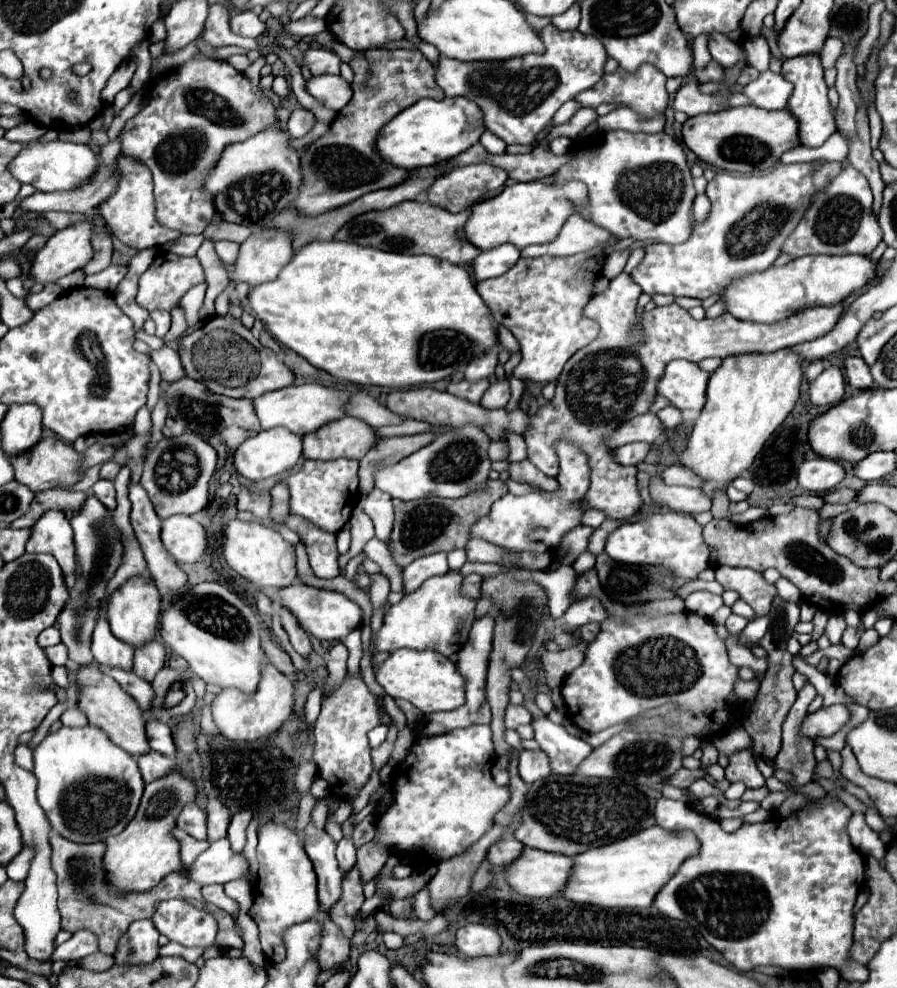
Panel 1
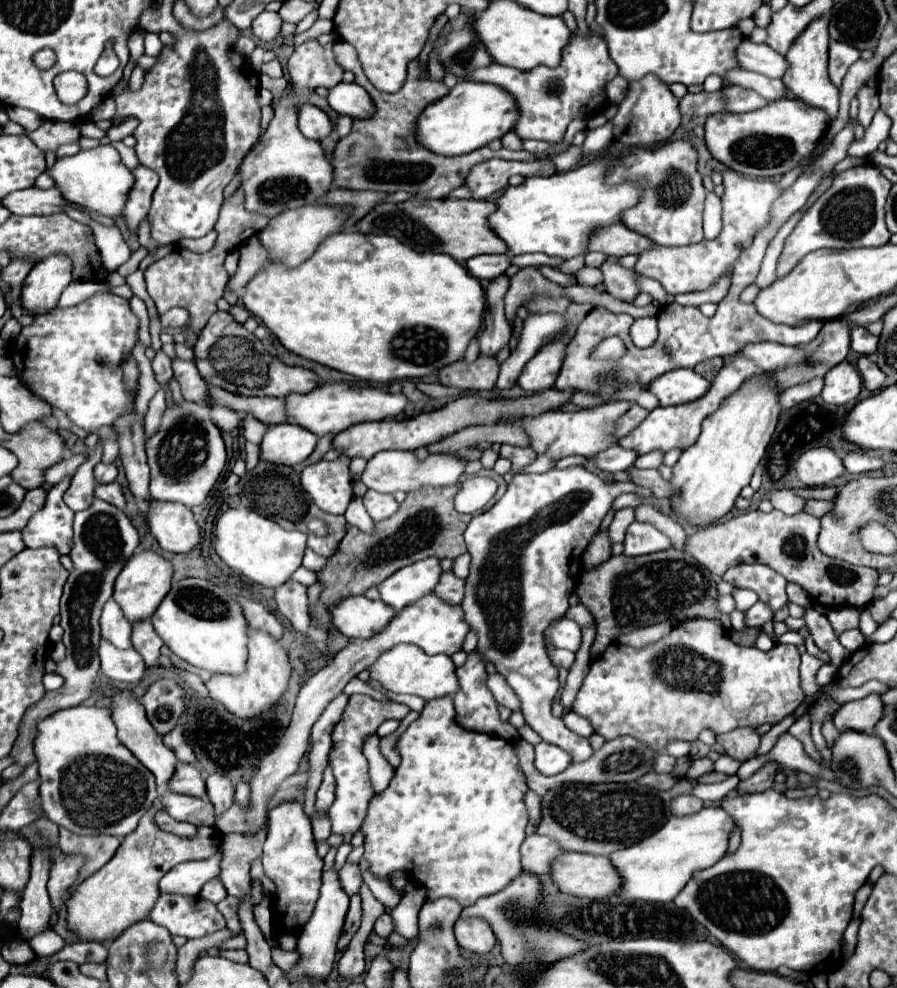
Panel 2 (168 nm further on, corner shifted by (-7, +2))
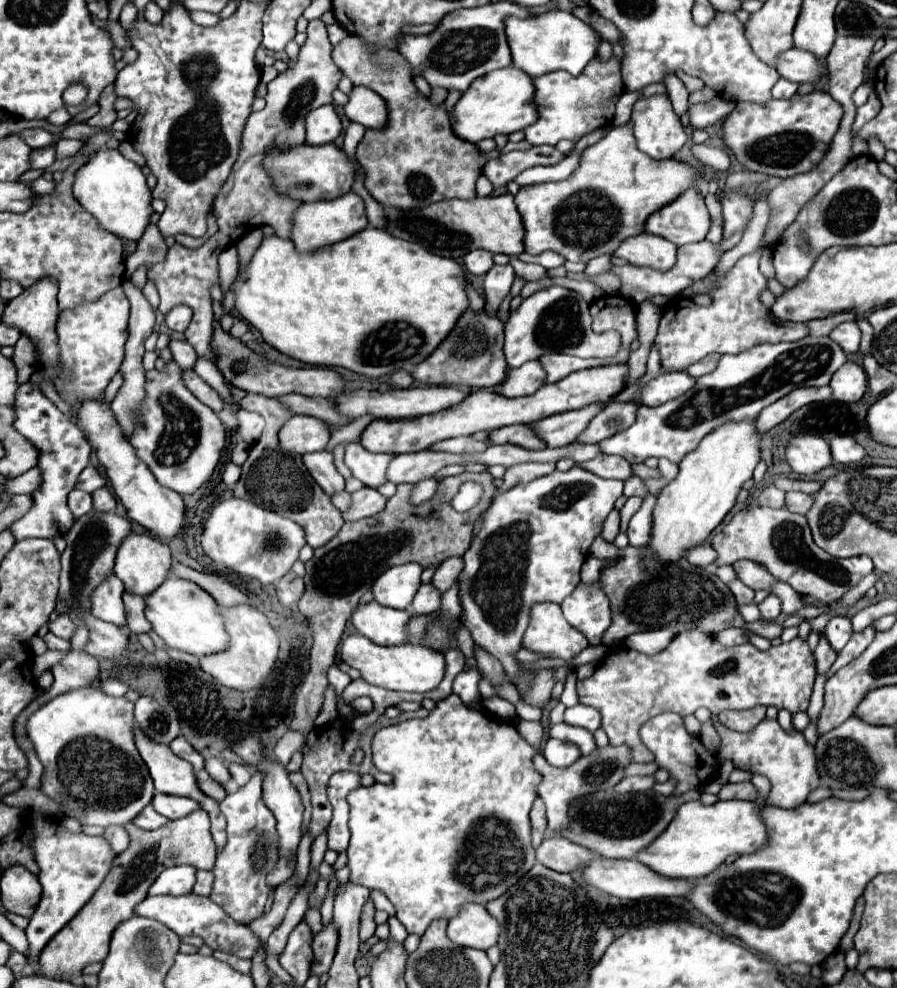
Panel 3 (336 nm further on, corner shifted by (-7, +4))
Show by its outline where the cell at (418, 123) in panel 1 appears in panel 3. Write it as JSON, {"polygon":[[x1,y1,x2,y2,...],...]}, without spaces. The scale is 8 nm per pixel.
{"polygon":[[515,66,493,70,491,74,477,78,455,104,457,124,453,124,453,130,459,138,467,142,479,142,483,138,493,138,497,134,511,134,523,130,535,124,539,118,533,96,535,96,533,80,523,70]]}

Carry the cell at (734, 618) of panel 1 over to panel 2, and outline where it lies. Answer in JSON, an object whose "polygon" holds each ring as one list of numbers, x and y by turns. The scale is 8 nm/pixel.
{"polygon":[[757,602,755,606,751,606,747,612,745,612,745,624,747,626,757,626,757,628,761,628,761,624,765,622,765,620,769,620,773,614,771,614,771,610,763,604,763,602]]}

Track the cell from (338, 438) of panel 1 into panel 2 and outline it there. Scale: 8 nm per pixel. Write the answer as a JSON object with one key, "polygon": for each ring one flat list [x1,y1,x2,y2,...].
{"polygon":[[543,390,533,396,525,398,515,398,515,400,483,400,475,396,461,396,449,404,445,404,439,410,433,412,421,412,413,418,405,420,379,420,379,422,359,422,353,424,351,428,345,428,333,438,333,448,337,452,343,452,349,458,365,458,371,460,377,452,381,450,417,450,421,446,427,446,435,440,441,440,443,436,449,436,451,432,457,432,467,426,477,426,477,424,495,424,499,416,523,416,523,412,545,412,545,410,555,410,559,404,567,402,571,398,573,390]]}

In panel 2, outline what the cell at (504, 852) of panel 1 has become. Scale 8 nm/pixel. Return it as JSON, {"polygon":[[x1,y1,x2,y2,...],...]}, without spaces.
{"polygon":[[539,834,527,836,525,842,521,844,523,870,533,872,533,874,547,874,553,858,555,858,555,854,553,854,555,846,557,844,553,840,547,840,547,836,539,836]]}

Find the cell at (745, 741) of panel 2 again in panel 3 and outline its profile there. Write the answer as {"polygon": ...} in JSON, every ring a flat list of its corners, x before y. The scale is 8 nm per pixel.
{"polygon":[[755,706,749,710,723,710,723,712,719,712,719,722,725,722,727,728,739,730,739,732,751,732,763,718,765,718,765,706]]}

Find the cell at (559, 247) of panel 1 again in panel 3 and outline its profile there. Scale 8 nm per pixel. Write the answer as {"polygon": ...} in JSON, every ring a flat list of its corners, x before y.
{"polygon":[[643,232,623,242,623,246,619,246,615,256,625,258,633,266,645,266,659,272,667,272,673,268,677,260,677,246,661,236]]}

